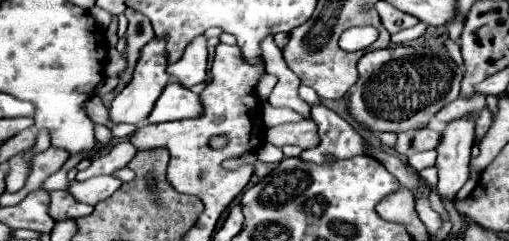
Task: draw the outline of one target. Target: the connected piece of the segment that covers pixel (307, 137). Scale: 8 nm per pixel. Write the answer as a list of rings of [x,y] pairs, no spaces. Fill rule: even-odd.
[[[303,120],[297,124],[281,124],[281,126],[269,128],[265,138],[267,138],[267,142],[271,142],[279,148],[285,144],[297,144],[305,150],[305,148],[315,148],[319,144],[317,128],[311,120]]]

